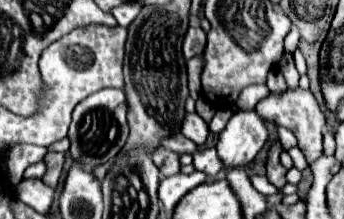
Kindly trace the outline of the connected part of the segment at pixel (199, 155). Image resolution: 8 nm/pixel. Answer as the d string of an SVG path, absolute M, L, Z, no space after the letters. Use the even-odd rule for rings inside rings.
M206 148L194 154L194 168L206 172L208 178L216 178L224 170L224 162L220 160L216 148Z

